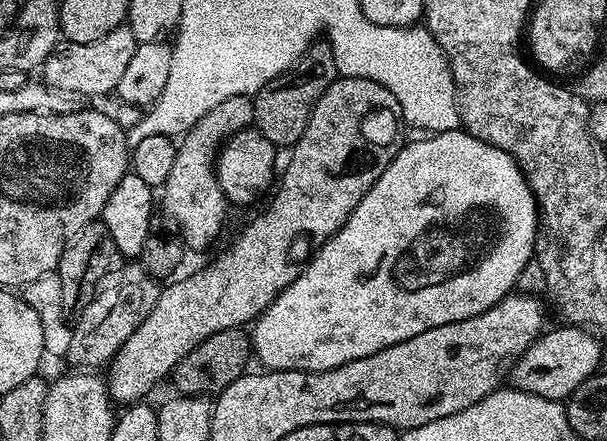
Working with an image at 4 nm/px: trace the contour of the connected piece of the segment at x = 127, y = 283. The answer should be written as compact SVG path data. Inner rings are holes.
M127 263L112 276L88 301L83 312L78 314L71 331L69 351L65 358L66 364L71 364L79 371L95 371L98 365L106 366L116 351L145 323L145 315L153 311L159 298L161 285L143 269L139 263Z

